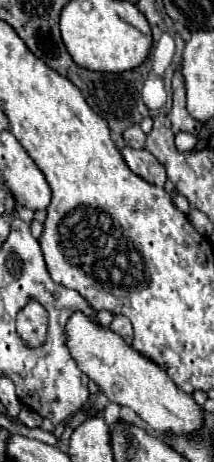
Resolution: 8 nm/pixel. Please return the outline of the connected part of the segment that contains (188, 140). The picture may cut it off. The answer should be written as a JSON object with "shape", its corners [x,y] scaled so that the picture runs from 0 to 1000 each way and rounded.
{"shape":[[[832,288],[822,292],[822,318],[832,318],[832,327],[888,327],[897,318],[916,314],[916,297],[907,292],[888,292],[888,288]]]}

